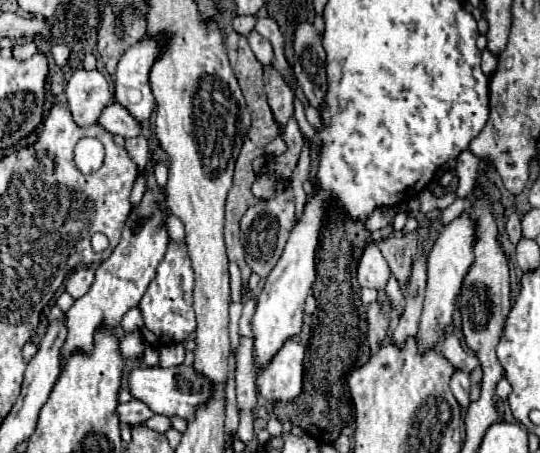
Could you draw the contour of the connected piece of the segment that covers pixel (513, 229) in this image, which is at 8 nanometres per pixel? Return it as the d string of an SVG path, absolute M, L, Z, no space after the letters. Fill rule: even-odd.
M514 212L506 222L506 233L511 243L517 245L522 237L522 229L521 218L516 212Z

